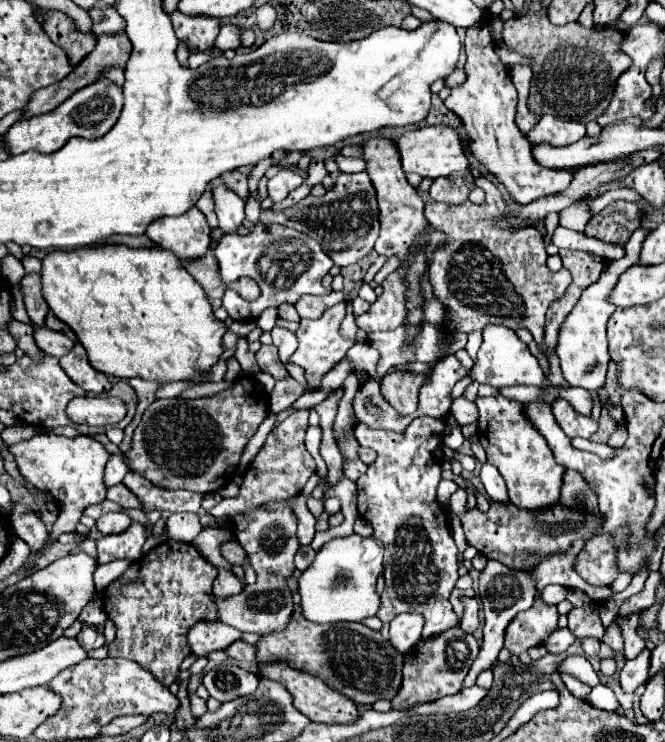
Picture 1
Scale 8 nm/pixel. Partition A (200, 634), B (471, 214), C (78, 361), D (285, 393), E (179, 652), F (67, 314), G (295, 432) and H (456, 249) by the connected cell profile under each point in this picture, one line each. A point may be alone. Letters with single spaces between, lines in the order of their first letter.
A
B H
C
D
E
F
G

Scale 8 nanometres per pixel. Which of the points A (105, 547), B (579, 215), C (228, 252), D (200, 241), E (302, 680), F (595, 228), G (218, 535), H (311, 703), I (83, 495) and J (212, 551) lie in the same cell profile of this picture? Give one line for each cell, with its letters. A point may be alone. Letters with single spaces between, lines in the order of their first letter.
A
B
C
D
E H
F
G J
I

